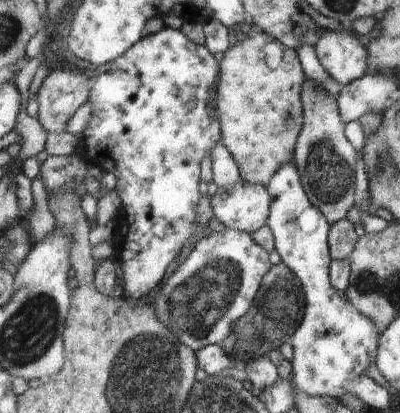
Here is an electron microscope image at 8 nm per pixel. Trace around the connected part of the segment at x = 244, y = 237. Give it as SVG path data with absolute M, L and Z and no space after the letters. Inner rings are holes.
M225 227L221 231L210 231L210 235L202 237L202 239L197 242L196 247L194 247L183 263L176 267L174 273L172 273L168 279L164 279L164 284L162 285L159 293L148 301L147 304L156 305L156 309L158 309L158 315L160 315L162 323L166 324L167 327L179 337L180 343L198 353L206 346L211 346L212 344L222 344L225 339L228 339L233 335L233 330L235 329L236 323L245 314L247 314L249 310L251 310L252 303L255 302L256 295L259 294L263 280L266 278L267 272L271 270L272 267L273 265L270 263L269 254L264 251L260 245L254 243L254 239L252 239L251 235L247 232L236 231L228 227Z

